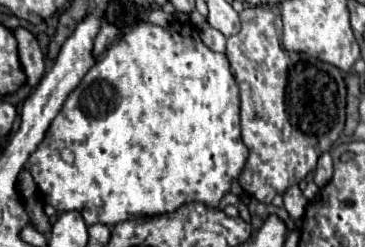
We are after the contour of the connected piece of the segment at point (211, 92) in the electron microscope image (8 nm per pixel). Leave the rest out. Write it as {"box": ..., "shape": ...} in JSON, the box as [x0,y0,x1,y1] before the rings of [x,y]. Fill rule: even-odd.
{"box":[27,21,249,227],"shape":[[[141,21],[131,31],[127,31],[115,45],[111,45],[97,59],[97,63],[87,71],[87,75],[81,79],[81,83],[69,93],[63,109],[59,111],[59,115],[49,125],[49,129],[45,133],[45,139],[31,153],[31,157],[27,161],[27,169],[31,171],[31,175],[33,175],[33,179],[39,187],[41,197],[47,203],[51,203],[59,213],[81,211],[87,225],[103,223],[107,227],[113,227],[113,225],[117,225],[125,219],[131,219],[131,215],[141,217],[141,215],[173,213],[179,207],[183,207],[187,203],[193,203],[193,201],[205,203],[209,207],[217,207],[219,201],[223,199],[223,195],[229,191],[231,181],[239,177],[247,155],[249,155],[249,151],[243,145],[241,133],[239,133],[239,89],[237,89],[237,83],[231,75],[227,55],[225,53],[215,53],[209,47],[205,47],[205,43],[201,43],[199,31],[195,29],[193,23],[173,21],[167,27],[157,27],[153,23]],[[63,149],[69,149],[73,153],[73,163],[65,163],[61,159]]]}

